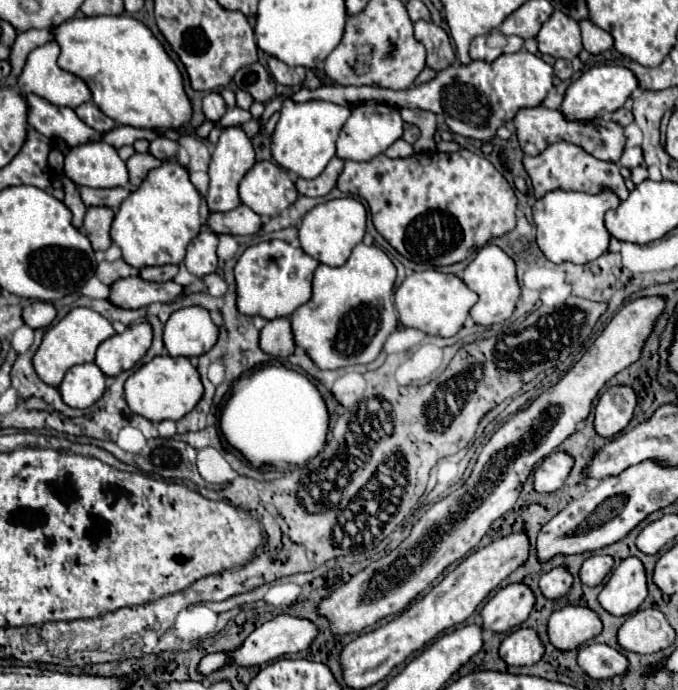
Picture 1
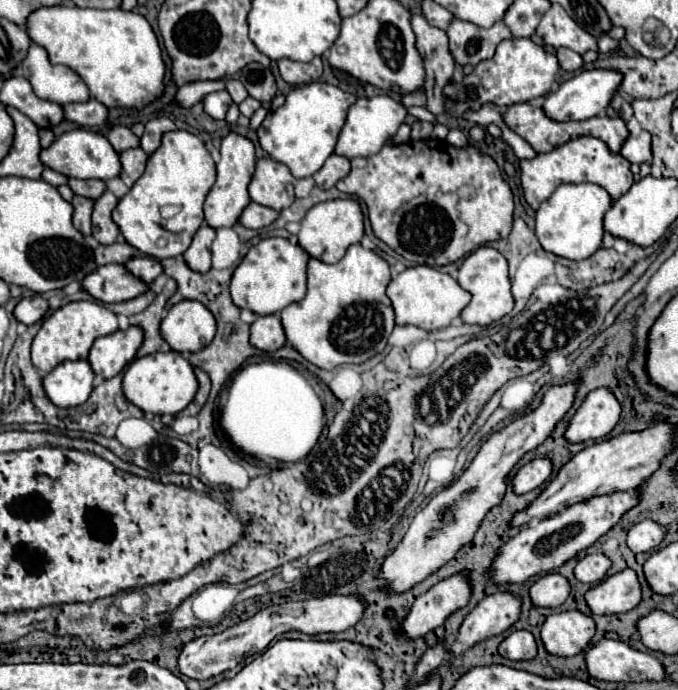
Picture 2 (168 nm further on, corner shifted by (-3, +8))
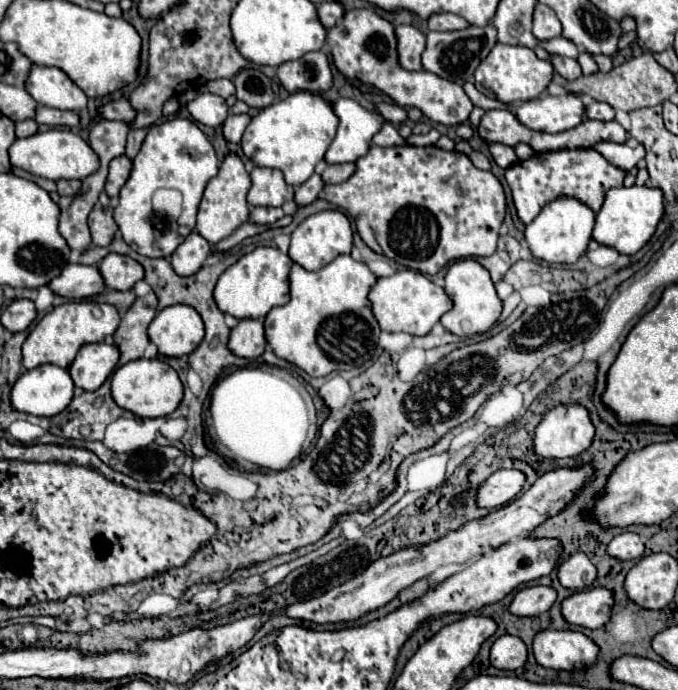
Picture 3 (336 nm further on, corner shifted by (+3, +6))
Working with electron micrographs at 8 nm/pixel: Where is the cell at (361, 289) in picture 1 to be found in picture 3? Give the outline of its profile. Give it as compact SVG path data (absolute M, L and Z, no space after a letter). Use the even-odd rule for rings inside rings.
M339 255L315 273L293 265L289 271L289 303L273 307L263 323L265 339L273 353L311 377L325 377L333 371L365 365L373 357L381 333L367 299L375 281L377 277L369 267L351 259L351 255Z

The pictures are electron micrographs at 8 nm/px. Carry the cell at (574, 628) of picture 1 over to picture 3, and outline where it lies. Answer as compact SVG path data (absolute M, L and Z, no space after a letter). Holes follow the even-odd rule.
M541 631L533 641L537 663L553 671L579 671L591 667L599 647L581 631Z

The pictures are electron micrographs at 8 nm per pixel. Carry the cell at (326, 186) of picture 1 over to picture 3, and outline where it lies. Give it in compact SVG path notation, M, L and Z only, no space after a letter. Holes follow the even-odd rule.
M343 163L343 165L325 165L321 169L321 177L325 183L343 183L355 173L355 163Z

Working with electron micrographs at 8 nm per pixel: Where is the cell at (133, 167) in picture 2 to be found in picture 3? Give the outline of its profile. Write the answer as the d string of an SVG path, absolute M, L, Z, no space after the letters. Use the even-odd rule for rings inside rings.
M121 155L121 157L115 157L109 165L109 177L107 177L107 183L105 183L105 193L109 197L117 197L121 187L125 185L125 181L129 179L129 173L131 173L131 161Z

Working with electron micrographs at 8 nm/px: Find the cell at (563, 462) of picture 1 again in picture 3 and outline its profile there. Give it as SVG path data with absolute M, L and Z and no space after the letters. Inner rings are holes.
M501 469L495 471L489 479L485 479L475 491L477 507L503 507L515 499L525 483L525 475L517 469Z

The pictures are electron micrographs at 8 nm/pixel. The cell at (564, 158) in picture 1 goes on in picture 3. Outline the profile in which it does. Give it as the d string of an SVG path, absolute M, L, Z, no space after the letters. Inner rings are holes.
M561 149L535 153L525 161L513 163L505 171L505 179L511 189L519 221L525 225L531 223L547 203L559 197L573 197L593 209L593 213L597 213L603 205L605 193L611 187L623 187L625 175L627 173L623 169L613 167L609 161L605 161L605 157L601 157L601 153L593 149Z

